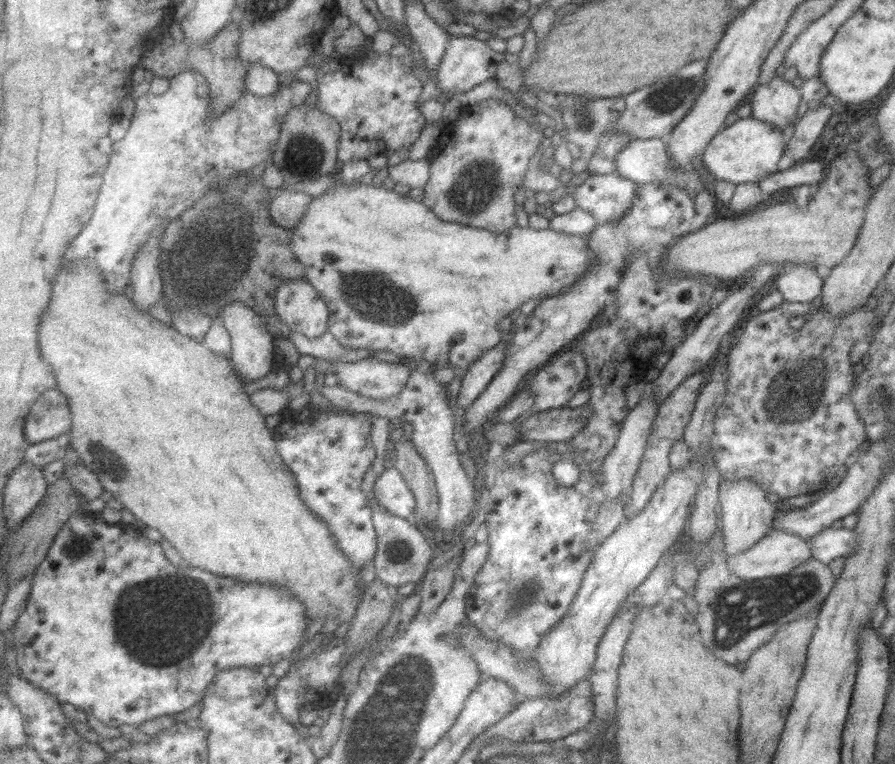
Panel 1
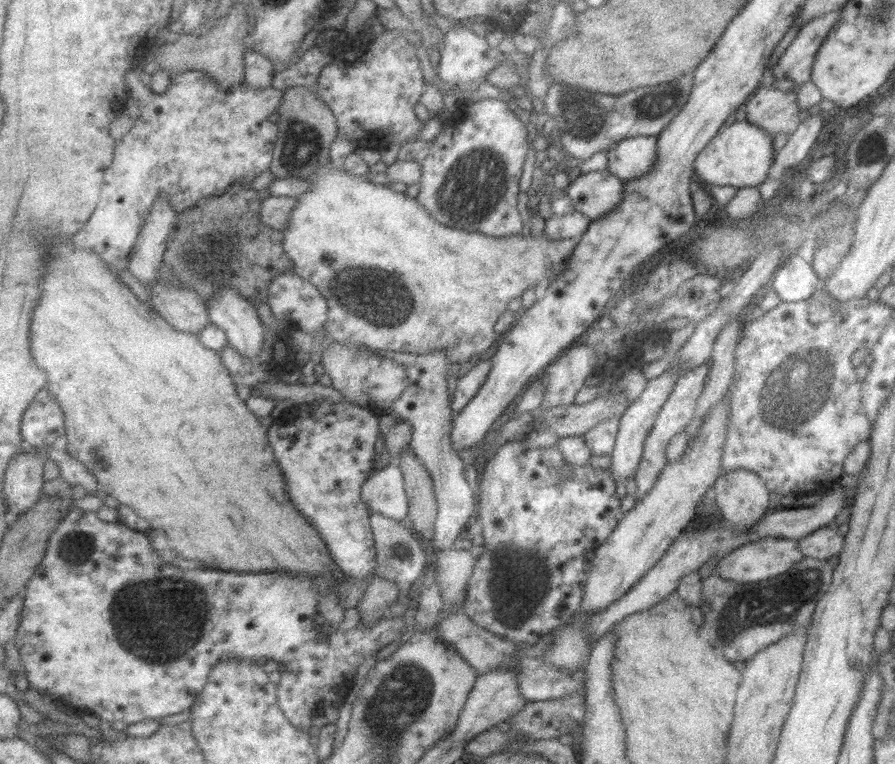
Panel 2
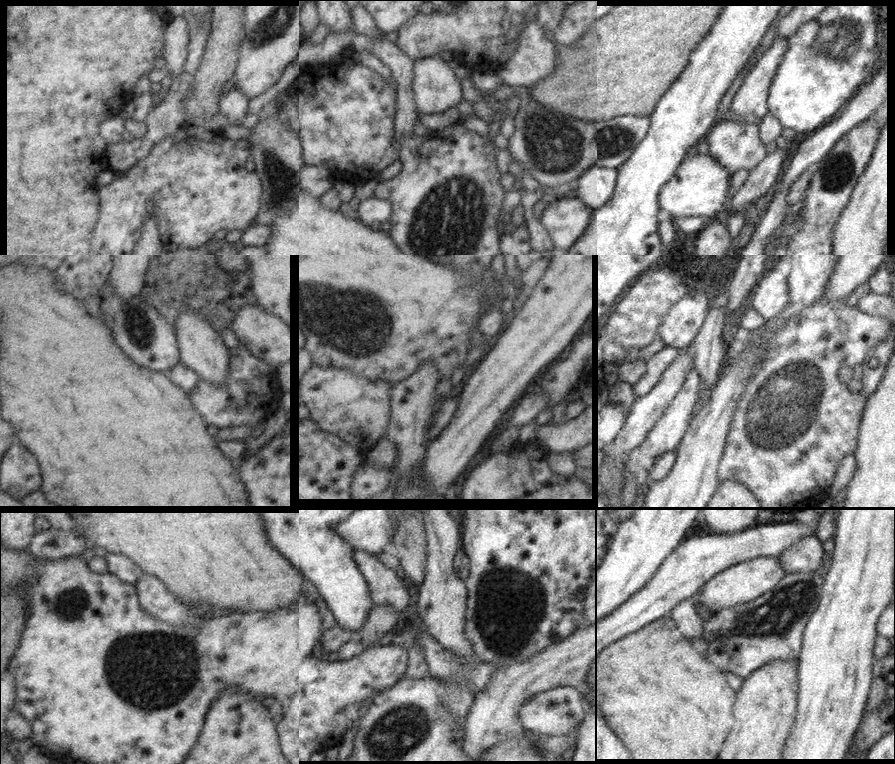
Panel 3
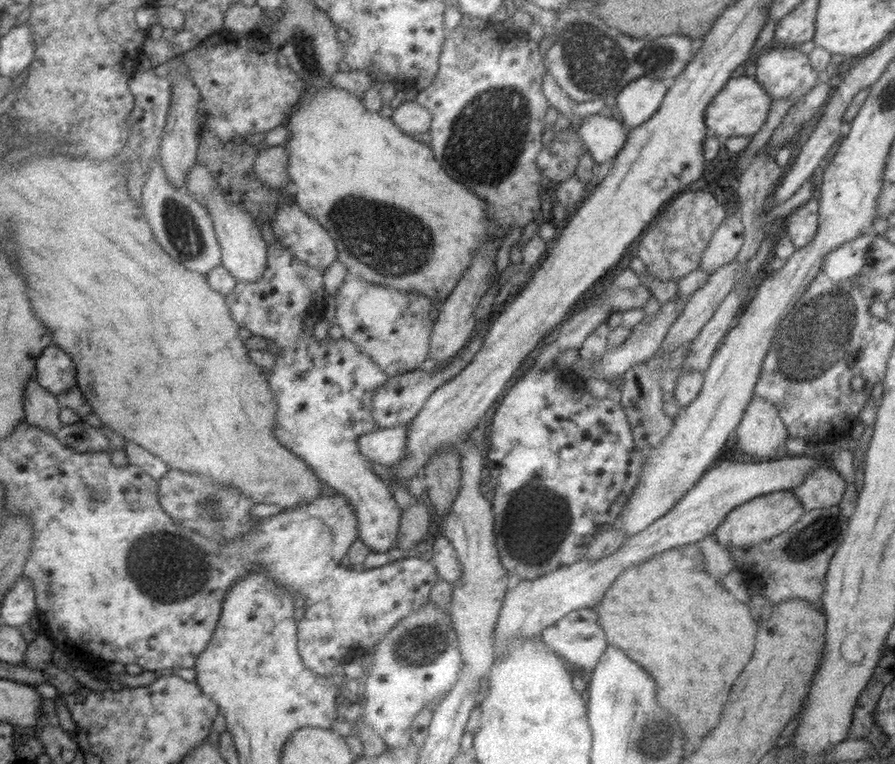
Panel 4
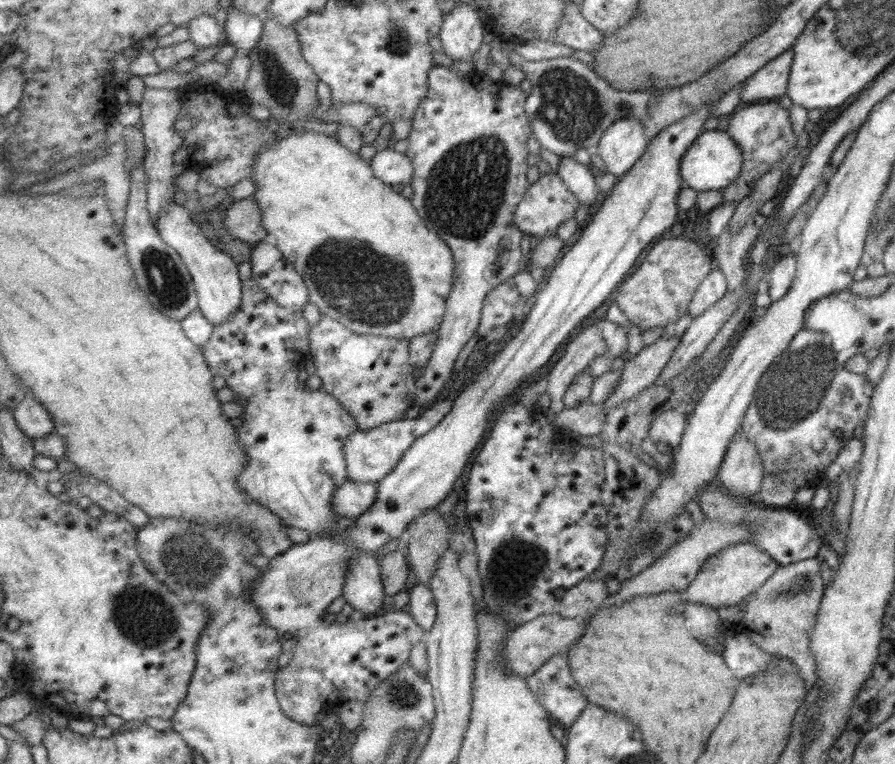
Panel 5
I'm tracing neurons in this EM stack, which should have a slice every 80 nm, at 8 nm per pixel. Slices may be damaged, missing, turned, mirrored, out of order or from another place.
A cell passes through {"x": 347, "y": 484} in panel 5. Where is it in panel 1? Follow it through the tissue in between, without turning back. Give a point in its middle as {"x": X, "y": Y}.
{"x": 390, "y": 490}

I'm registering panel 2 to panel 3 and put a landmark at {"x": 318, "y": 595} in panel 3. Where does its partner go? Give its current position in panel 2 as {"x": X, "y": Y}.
{"x": 326, "y": 558}

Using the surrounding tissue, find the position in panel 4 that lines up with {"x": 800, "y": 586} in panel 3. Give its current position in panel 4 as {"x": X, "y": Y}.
{"x": 827, "y": 520}

